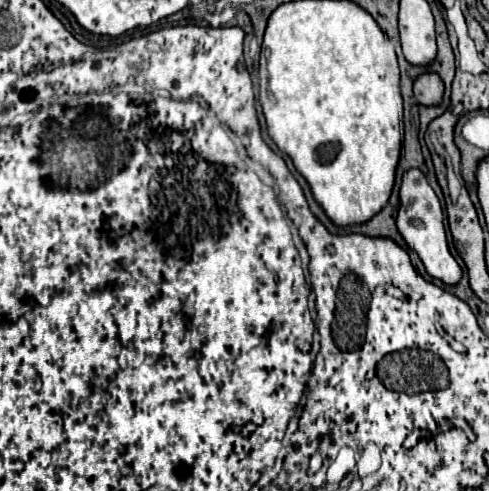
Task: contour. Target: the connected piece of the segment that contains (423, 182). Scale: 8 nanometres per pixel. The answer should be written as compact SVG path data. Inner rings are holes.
M418 168L408 170L402 176L402 186L400 186L400 210L398 210L398 218L396 218L398 232L406 240L408 248L414 250L420 256L428 276L432 276L436 280L442 280L444 284L456 286L460 282L460 278L462 278L462 268L460 268L460 264L454 260L454 256L448 250L448 242L446 242L446 232L444 232L444 222L442 220L444 220L444 216L442 216L440 200L434 194L432 186L428 184L426 176Z

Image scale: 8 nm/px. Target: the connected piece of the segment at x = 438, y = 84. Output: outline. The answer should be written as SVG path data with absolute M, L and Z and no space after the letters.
M422 74L414 82L414 96L422 106L438 106L444 96L444 82L438 74Z

